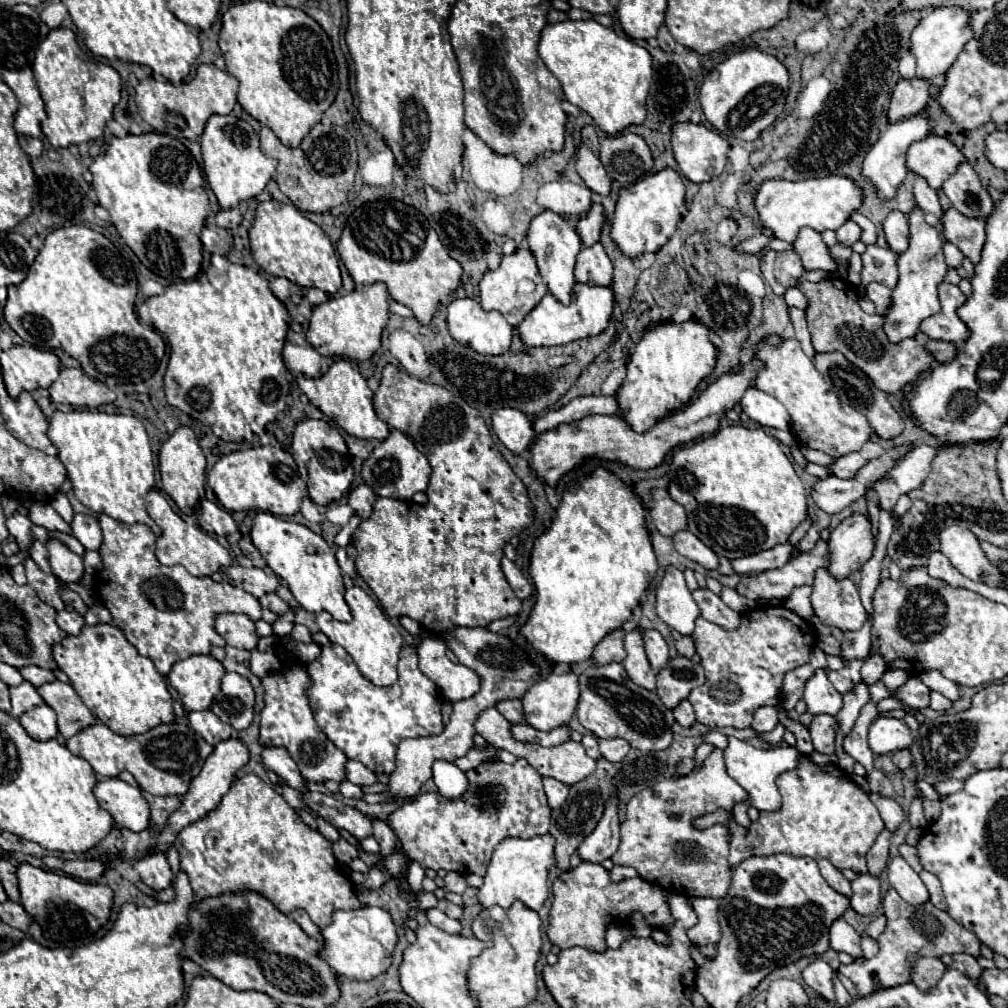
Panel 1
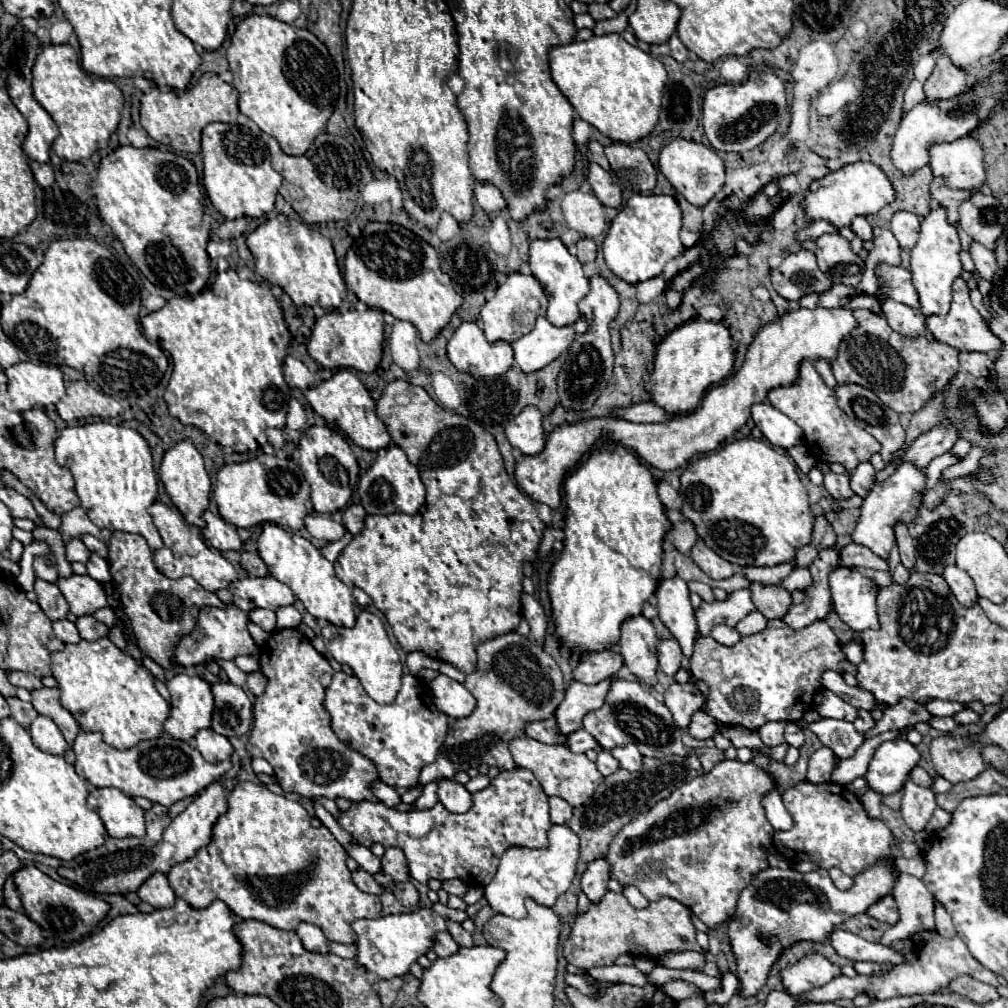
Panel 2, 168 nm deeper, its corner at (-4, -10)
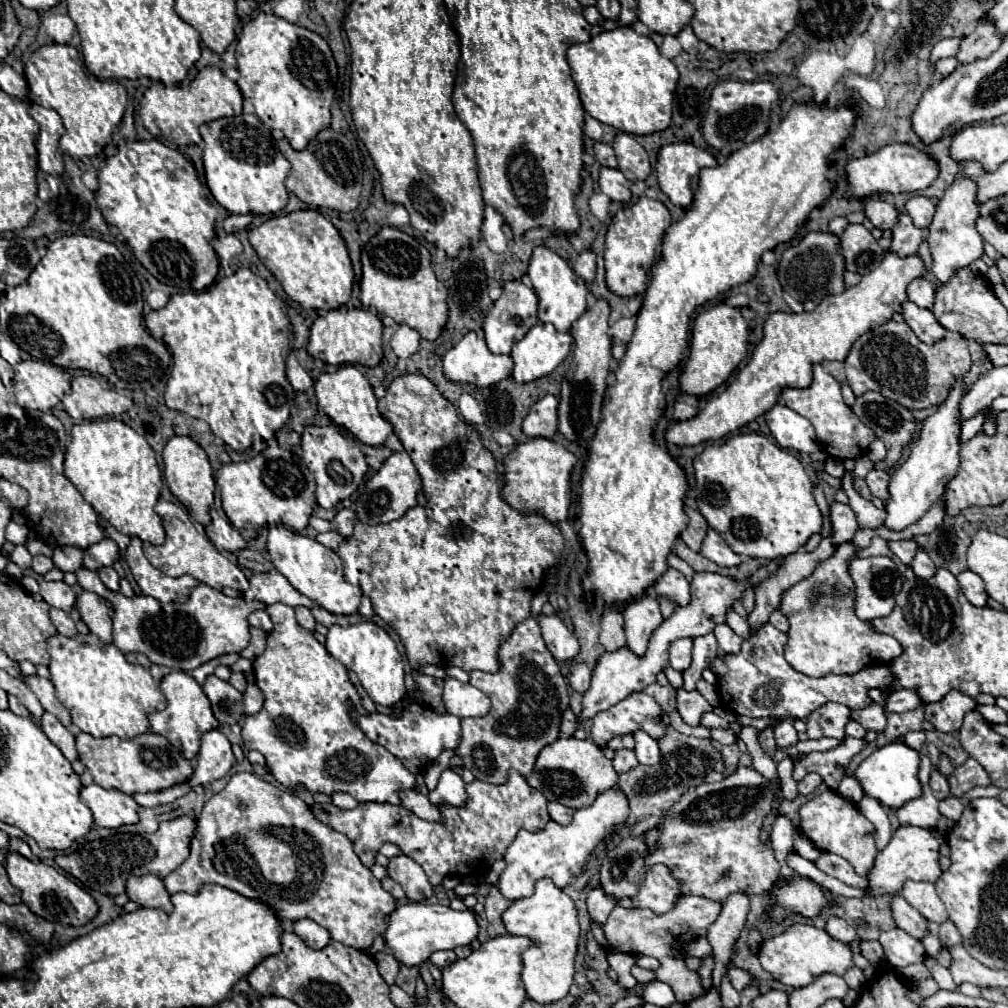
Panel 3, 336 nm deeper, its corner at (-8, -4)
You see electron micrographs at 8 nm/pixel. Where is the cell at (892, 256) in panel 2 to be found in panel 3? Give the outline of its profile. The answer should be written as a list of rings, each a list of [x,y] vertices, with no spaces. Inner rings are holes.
[[[906,213],[898,215],[898,223],[892,227],[892,241],[890,241],[890,253],[896,253],[900,257],[910,257],[918,251],[918,245],[924,239],[924,231],[916,229],[912,225],[912,219]]]

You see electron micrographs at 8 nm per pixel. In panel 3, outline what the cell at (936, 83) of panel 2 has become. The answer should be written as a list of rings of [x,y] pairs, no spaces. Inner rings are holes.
[[[980,21],[978,27],[970,35],[962,37],[956,59],[962,65],[974,63],[978,59],[986,59],[1000,47],[1000,43],[1002,43],[1002,39],[996,35],[994,25],[986,23],[986,21]]]

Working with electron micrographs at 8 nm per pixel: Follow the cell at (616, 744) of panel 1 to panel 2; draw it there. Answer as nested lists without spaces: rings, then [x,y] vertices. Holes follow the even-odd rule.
[[[630,743],[630,745],[624,745],[624,747],[616,747],[612,749],[612,755],[620,761],[620,767],[622,769],[628,769],[628,771],[638,771],[642,767],[642,755],[640,751]]]

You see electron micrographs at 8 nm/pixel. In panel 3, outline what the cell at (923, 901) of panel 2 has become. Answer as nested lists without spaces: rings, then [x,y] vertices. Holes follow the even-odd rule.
[[[906,881],[902,889],[902,897],[916,909],[920,915],[932,923],[946,921],[946,907],[938,897],[936,889],[928,881]]]

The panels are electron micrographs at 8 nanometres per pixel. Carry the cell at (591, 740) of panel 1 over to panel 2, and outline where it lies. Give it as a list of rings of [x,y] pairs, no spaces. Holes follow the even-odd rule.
[[[604,749],[604,751],[598,753],[596,767],[598,767],[598,771],[600,771],[604,777],[608,777],[608,775],[612,775],[612,773],[616,773],[616,771],[620,769],[620,763],[616,763],[616,759],[612,757],[612,753]]]

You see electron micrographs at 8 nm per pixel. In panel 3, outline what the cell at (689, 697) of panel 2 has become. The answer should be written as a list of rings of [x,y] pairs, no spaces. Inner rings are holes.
[[[678,689],[678,693],[676,693],[676,709],[678,709],[680,717],[684,719],[684,723],[700,725],[702,713],[712,711],[712,705],[696,689],[694,691]]]

